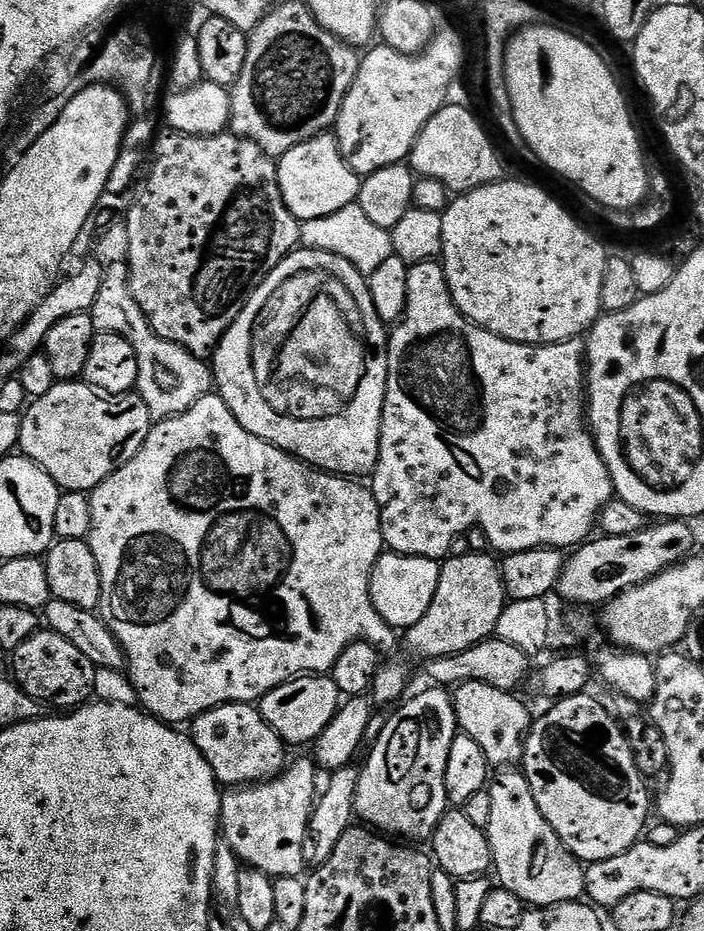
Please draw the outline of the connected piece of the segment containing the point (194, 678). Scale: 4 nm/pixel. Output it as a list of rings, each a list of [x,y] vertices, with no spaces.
[[[219,394],[201,396],[198,402],[194,402],[194,406],[190,406],[190,410],[186,410],[177,416],[170,416],[166,420],[156,420],[153,423],[146,442],[142,442],[142,450],[138,450],[138,454],[134,454],[134,458],[130,458],[130,462],[123,464],[123,466],[113,472],[110,478],[106,478],[97,488],[92,489],[88,496],[92,525],[90,526],[87,542],[94,554],[94,558],[98,562],[98,574],[102,578],[102,594],[100,595],[98,615],[103,620],[104,625],[112,631],[114,638],[118,638],[118,642],[122,646],[126,657],[127,679],[137,692],[138,704],[143,711],[147,712],[150,716],[156,717],[156,719],[164,724],[184,726],[195,720],[196,717],[201,716],[206,710],[214,710],[223,704],[251,704],[259,702],[270,690],[274,690],[280,684],[285,684],[287,680],[295,680],[298,676],[331,673],[332,667],[338,662],[338,658],[342,654],[342,650],[346,650],[346,646],[350,646],[359,640],[364,640],[367,644],[372,644],[379,648],[381,653],[388,654],[388,651],[396,644],[398,632],[397,629],[391,628],[382,619],[378,614],[378,610],[374,610],[374,602],[370,598],[372,571],[378,562],[378,558],[386,548],[384,531],[380,521],[380,507],[374,498],[371,487],[364,485],[363,488],[360,484],[363,483],[357,482],[352,478],[334,476],[331,472],[321,472],[319,468],[311,468],[309,464],[302,463],[301,460],[296,459],[290,453],[283,452],[278,446],[274,446],[270,442],[250,434],[250,430],[246,430],[242,426],[242,422],[238,422],[238,418],[234,418],[234,414],[228,409],[226,402]]]

